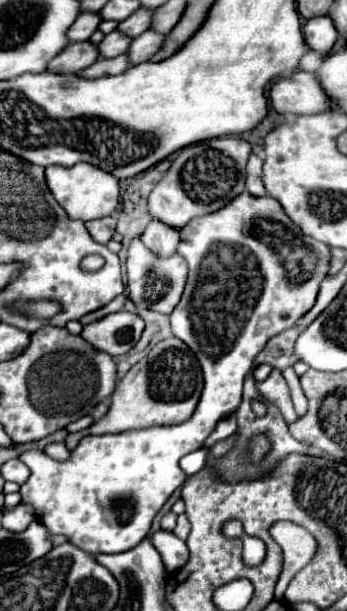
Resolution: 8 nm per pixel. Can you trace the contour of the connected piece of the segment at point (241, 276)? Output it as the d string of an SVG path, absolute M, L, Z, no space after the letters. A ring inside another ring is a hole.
M243 191L235 201L231 201L231 205L225 205L225 209L219 209L219 213L211 213L207 217L195 217L195 221L189 221L185 225L183 231L179 231L181 235L181 241L179 241L179 247L177 247L177 253L187 261L187 267L189 267L189 275L187 275L187 283L185 283L185 291L181 295L181 301L179 305L173 309L171 313L171 329L173 329L173 335L181 341L185 341L193 353L197 355L199 363L201 363L201 369L203 369L203 377L205 377L205 387L203 387L203 393L201 393L201 399L199 399L199 405L193 413L193 417L181 425L171 425L171 427L151 427L151 429L137 429L137 431L127 431L127 433L117 433L117 435L91 435L91 437L83 437L83 441L77 445L77 449L71 453L71 457L65 461L65 463L59 463L59 461L51 461L51 457L47 457L43 451L25 451L19 459L31 469L31 475L29 479L21 485L19 493L23 497L25 503L31 503L35 507L35 515L39 521L43 521L47 525L47 529L53 533L53 535L65 535L69 539L69 543L81 547L83 551L91 553L91 555L97 555L97 553L123 553L123 551L129 551L131 547L137 547L149 533L149 527L151 527L151 521L153 517L159 513L159 509L163 507L163 503L173 495L173 491L177 487L181 487L187 479L187 475L181 471L179 467L179 459L191 451L197 451L203 441L207 439L207 435L215 429L217 421L235 413L239 403L241 403L241 391L243 391L243 379L245 375L249 373L249 369L253 367L253 361L255 357L261 353L261 349L265 347L265 343L273 337L273 335L279 335L287 329L291 329L313 305L315 305L315 299L317 299L317 293L319 293L319 285L321 281L325 279L327 271L329 271L329 253L325 255L323 261L319 261L319 253L315 253L315 245L311 245L311 237L307 235L297 235L293 233L291 229L287 229L285 225L291 225L291 221L287 221L287 217L283 217L283 207L279 205L279 201L271 199L271 197L253 197L251 193ZM257 219L267 219L269 225L253 225Z

